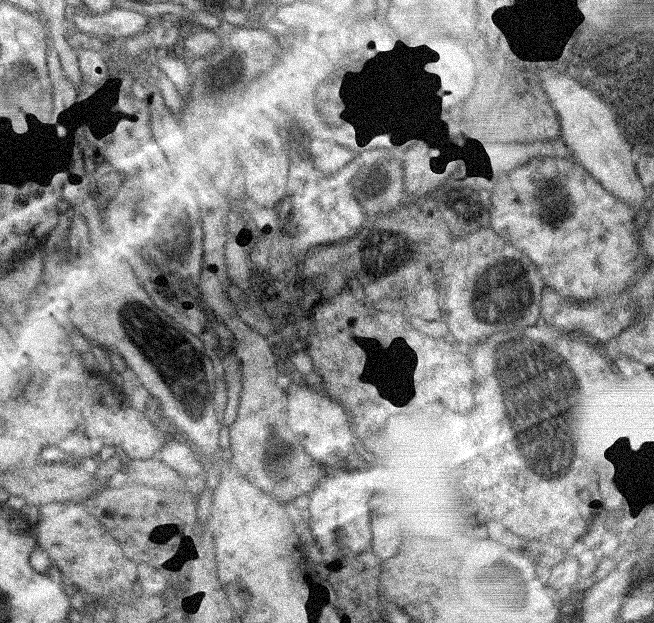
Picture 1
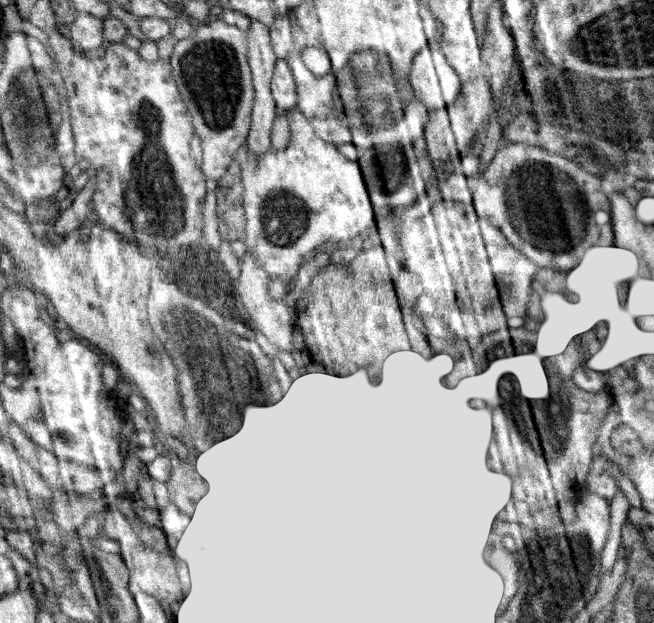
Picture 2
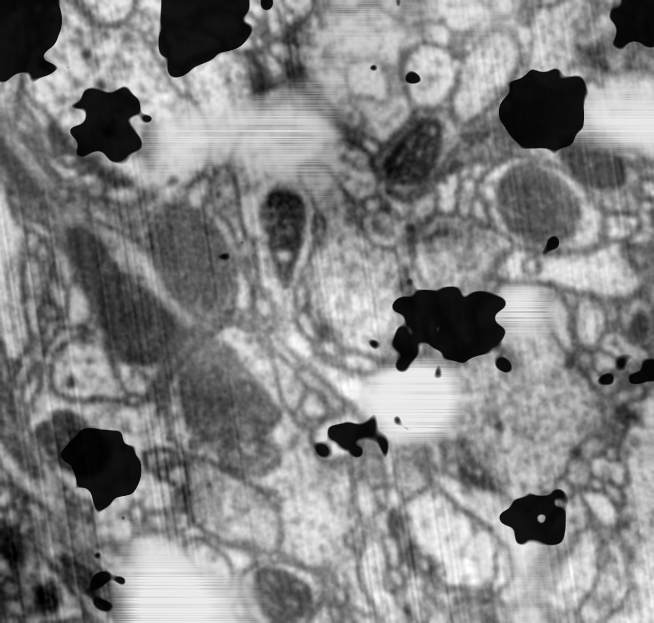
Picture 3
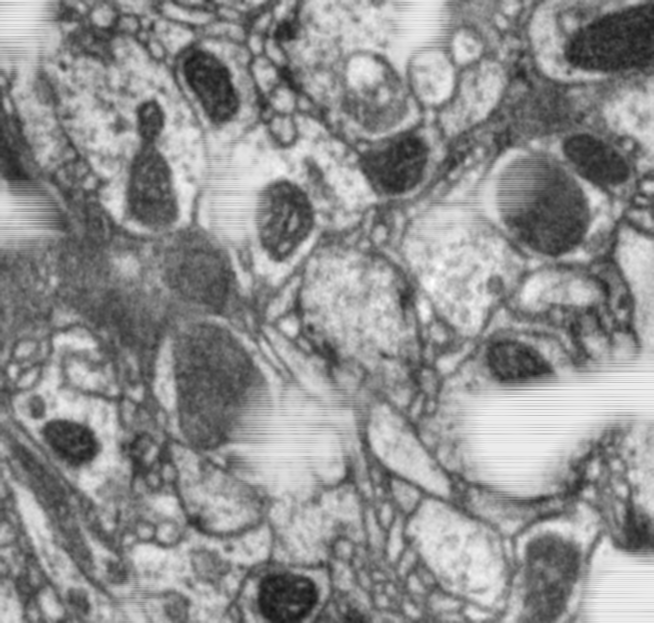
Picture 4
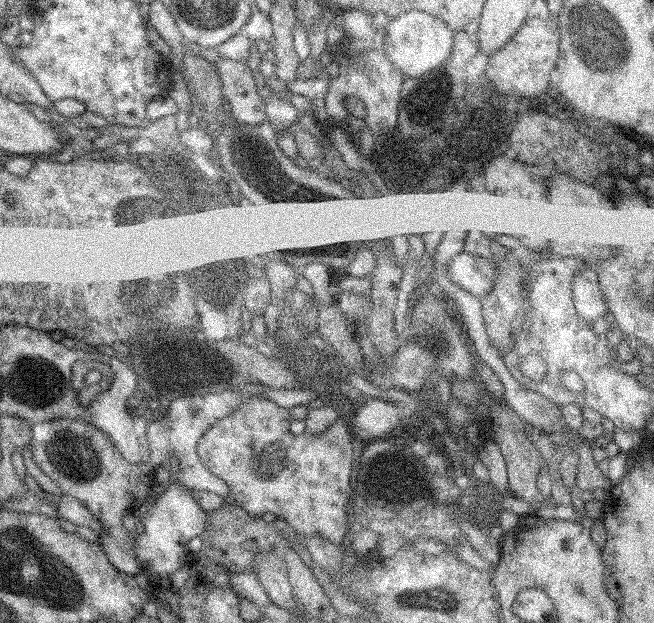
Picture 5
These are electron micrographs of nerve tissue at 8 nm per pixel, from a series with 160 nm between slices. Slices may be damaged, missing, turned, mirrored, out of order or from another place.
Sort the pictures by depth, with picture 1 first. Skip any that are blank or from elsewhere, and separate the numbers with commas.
1, 2, 4, 3, 5

